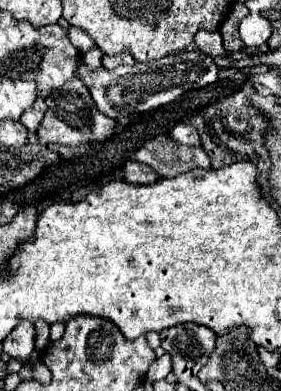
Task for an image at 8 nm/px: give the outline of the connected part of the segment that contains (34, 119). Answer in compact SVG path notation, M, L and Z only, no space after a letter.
M38 97L33 106L24 112L20 122L28 129L29 132L34 133L41 124L46 110L47 106L45 98Z

